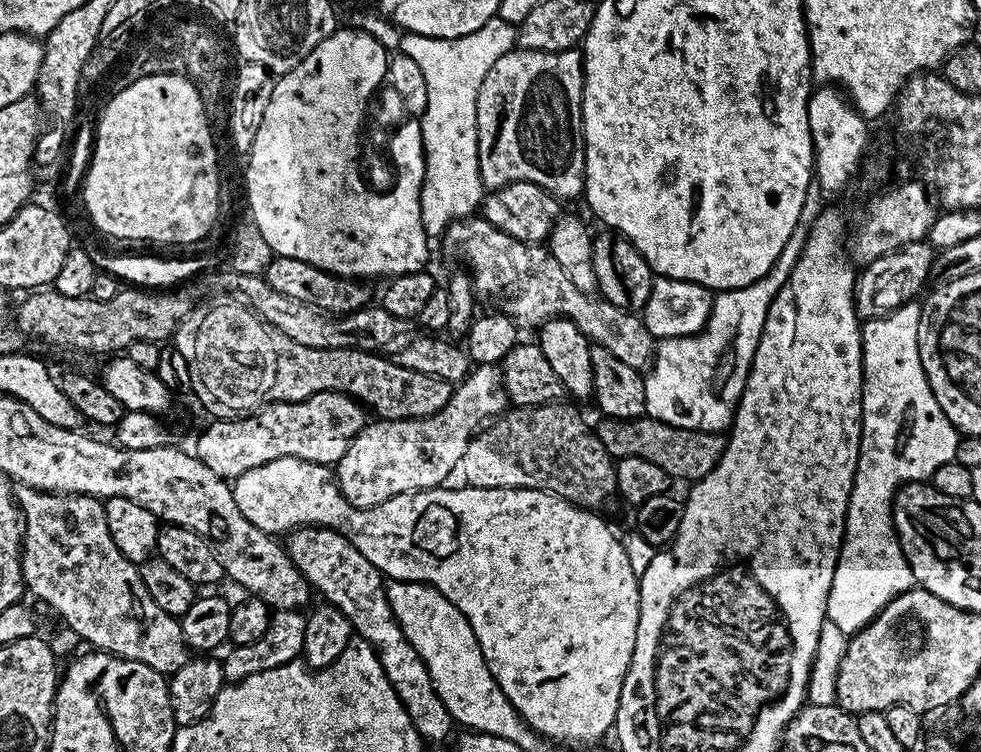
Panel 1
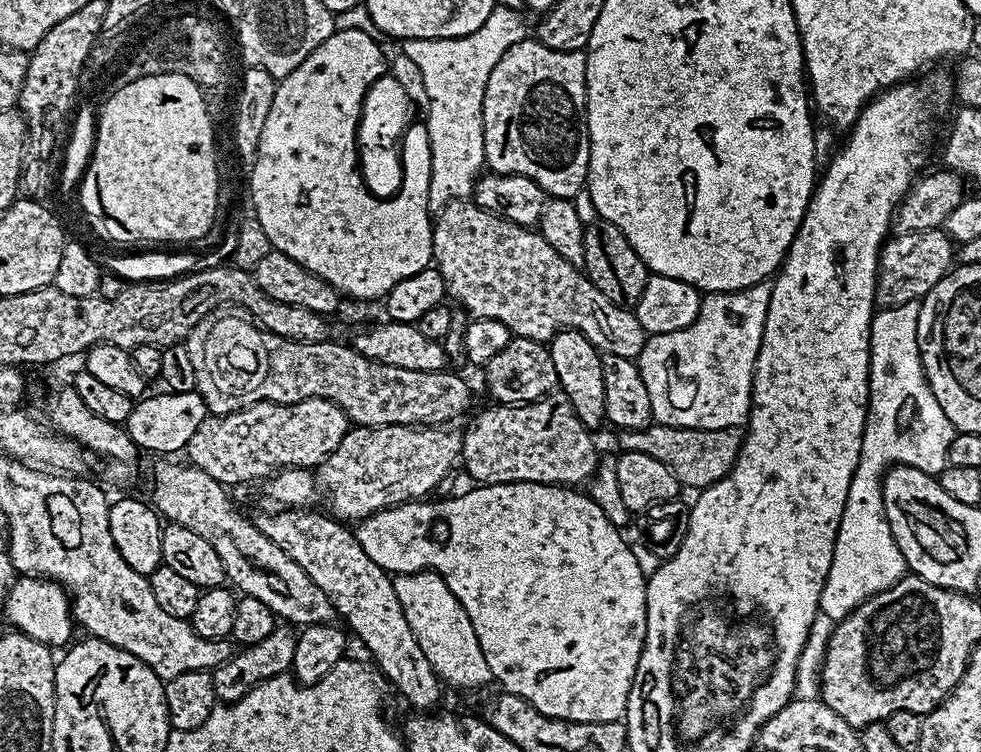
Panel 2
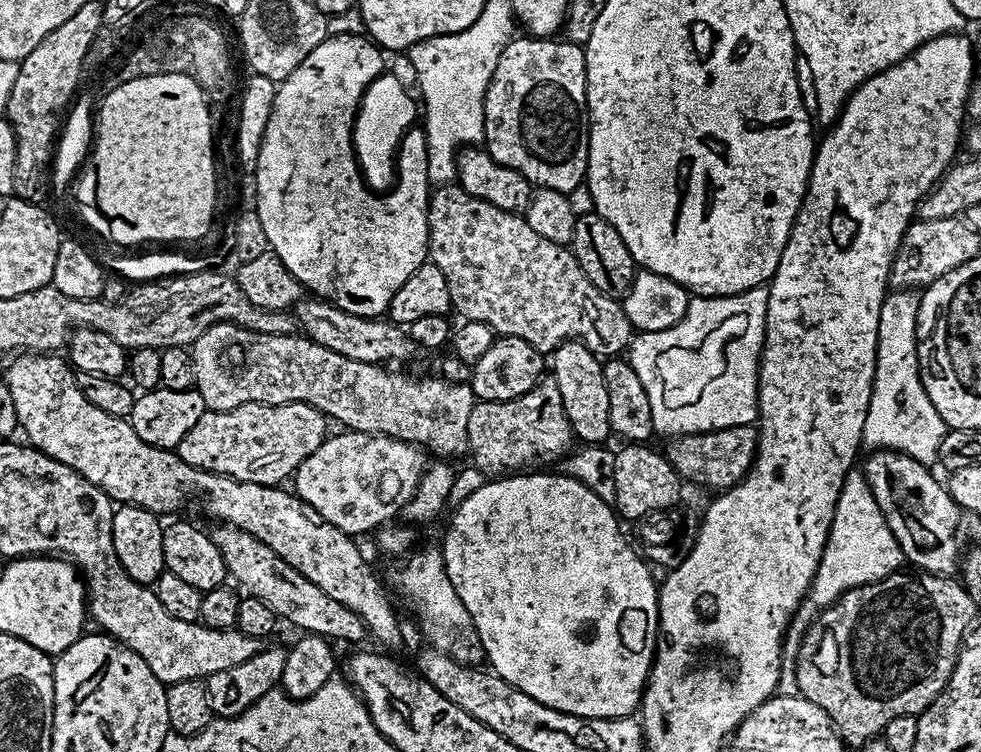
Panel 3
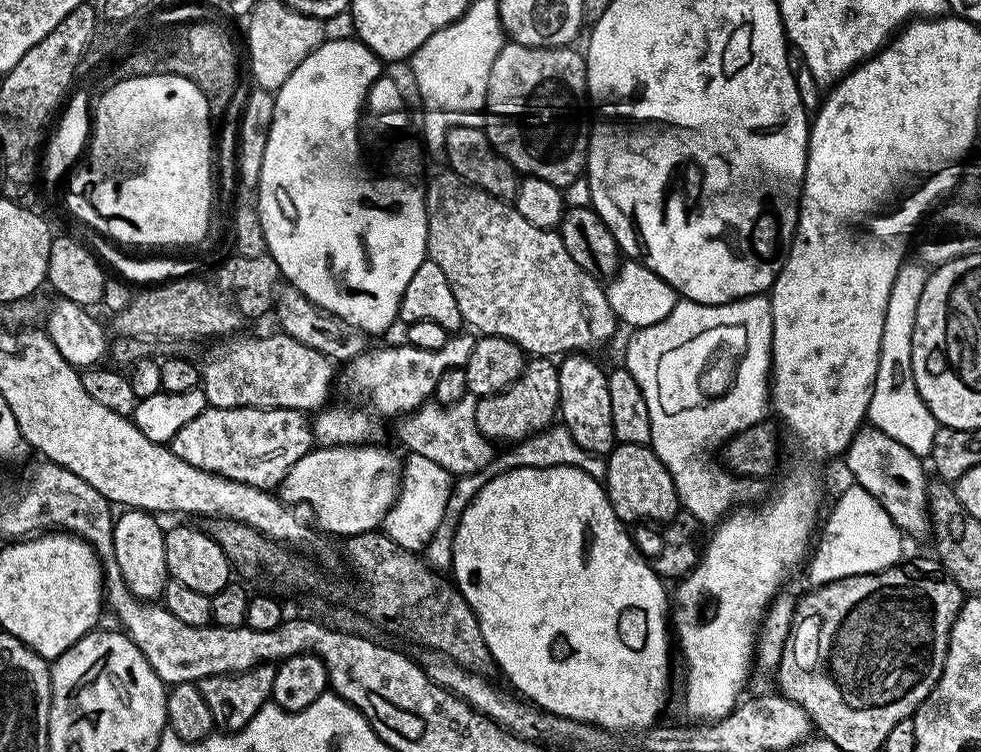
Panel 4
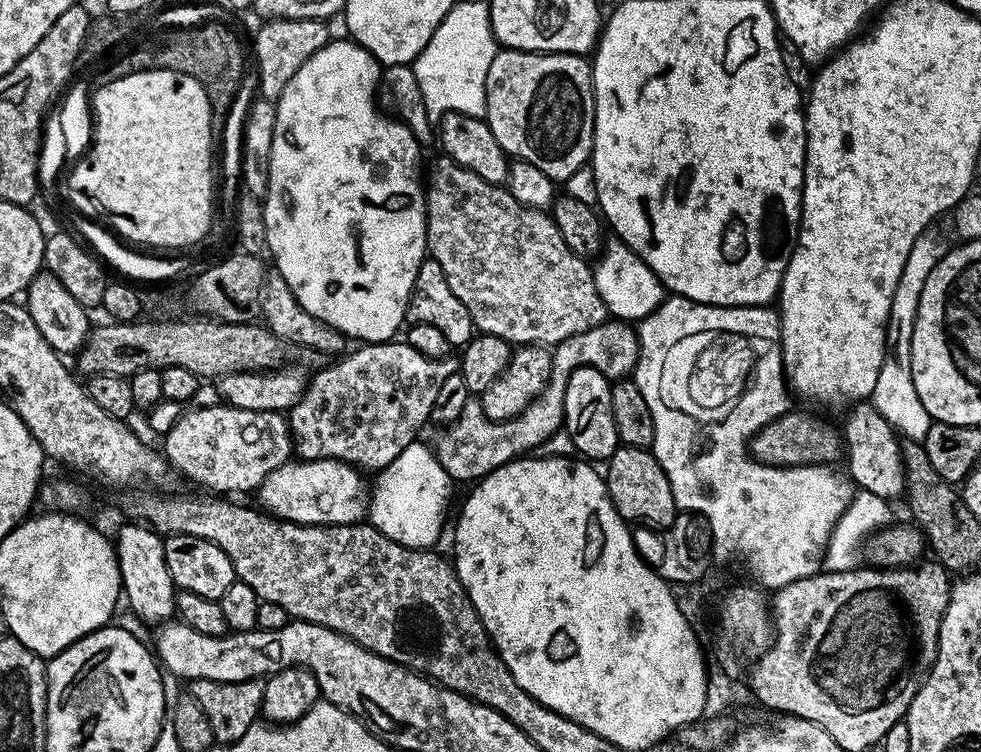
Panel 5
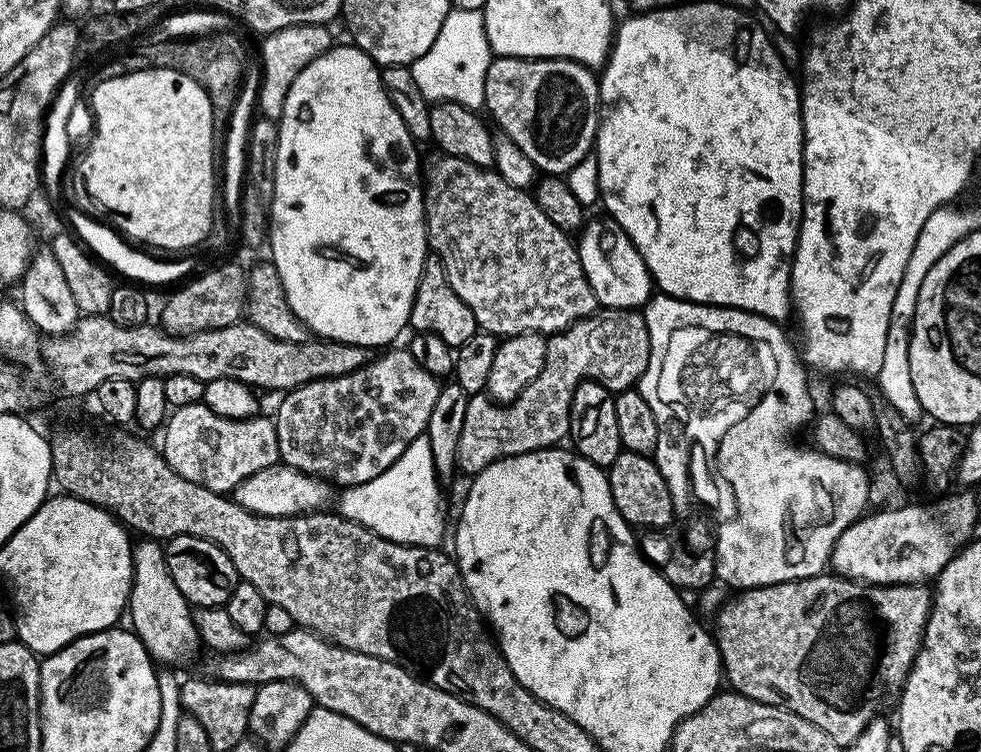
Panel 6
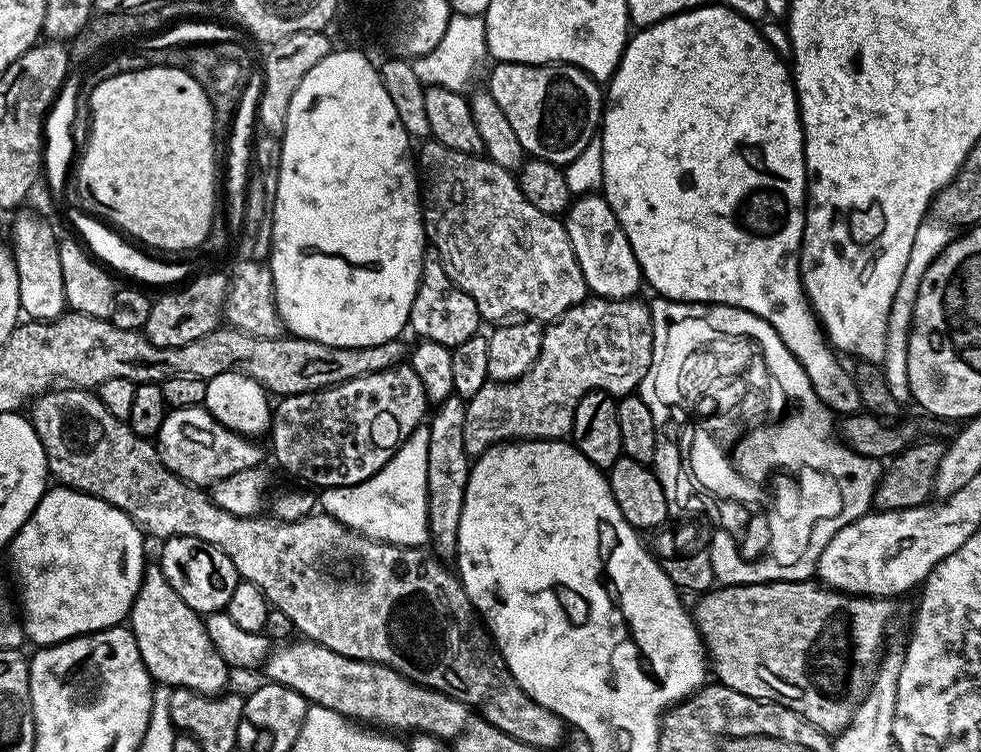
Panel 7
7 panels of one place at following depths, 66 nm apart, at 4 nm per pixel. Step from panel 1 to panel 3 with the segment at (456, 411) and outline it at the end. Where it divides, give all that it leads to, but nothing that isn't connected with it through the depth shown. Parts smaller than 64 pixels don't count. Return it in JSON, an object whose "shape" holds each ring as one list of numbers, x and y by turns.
{"shape":[[340,430,340,433,329,435,297,466,294,473,294,491,301,496,330,526,338,526,346,535,360,538,363,532,375,533,385,527,397,515,403,513,404,507,410,502,410,498,418,490,418,482,424,477,426,461,425,453,414,444,407,444,401,440,395,440,389,436,375,436,369,432,354,432]]}

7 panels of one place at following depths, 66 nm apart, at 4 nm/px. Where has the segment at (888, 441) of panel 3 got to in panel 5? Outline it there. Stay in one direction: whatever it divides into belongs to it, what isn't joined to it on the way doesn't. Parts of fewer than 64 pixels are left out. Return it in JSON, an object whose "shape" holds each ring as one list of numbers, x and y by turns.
{"shape":[[929,230,916,239,914,246,910,246,910,258,906,258,906,266,902,266,902,278,898,278,898,290,894,290,894,302,890,302,882,368,878,374,878,383,870,397,876,409,894,430,907,439,919,442,923,441,932,419,914,387,912,335,918,314,918,302,922,298,922,286,926,286,930,270,934,270,934,266,946,251,946,244,943,244,934,232]]}

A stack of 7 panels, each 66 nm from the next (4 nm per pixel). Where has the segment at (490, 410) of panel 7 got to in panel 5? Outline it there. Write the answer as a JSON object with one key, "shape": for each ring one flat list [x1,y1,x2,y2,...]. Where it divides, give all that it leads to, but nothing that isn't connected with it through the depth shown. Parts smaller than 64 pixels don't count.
{"shape":[[609,318,604,323,586,330,582,334,567,336,561,344,555,345,551,349,552,369,550,378,546,386,541,390,540,395,534,397,514,418,509,420,491,420,486,418,482,410,479,399,470,398,466,406,462,406,462,414,458,419,443,429,444,432,434,443,434,451,438,462,442,462,442,470,452,476,453,481,472,480,478,482,486,474,490,474,498,466,506,462,517,459,525,454,531,453,539,444,544,444,556,431,564,428,564,399,566,398,566,382,570,382,570,374,575,368,593,368,598,370,603,376,607,376,609,381,615,382,627,377,635,369,638,358,640,357,640,337,637,329,631,323,615,318]]}

